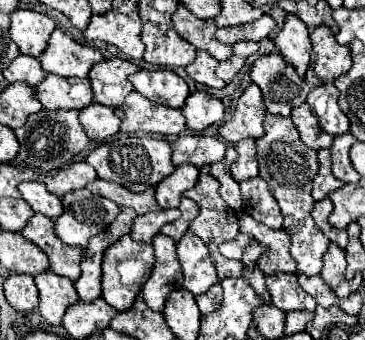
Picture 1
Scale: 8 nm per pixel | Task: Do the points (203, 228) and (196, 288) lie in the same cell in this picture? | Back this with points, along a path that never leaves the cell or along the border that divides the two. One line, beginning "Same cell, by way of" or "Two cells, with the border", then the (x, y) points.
Two cells, with the border (189, 230), (207, 245), (210, 258), (214, 261), (220, 280)

